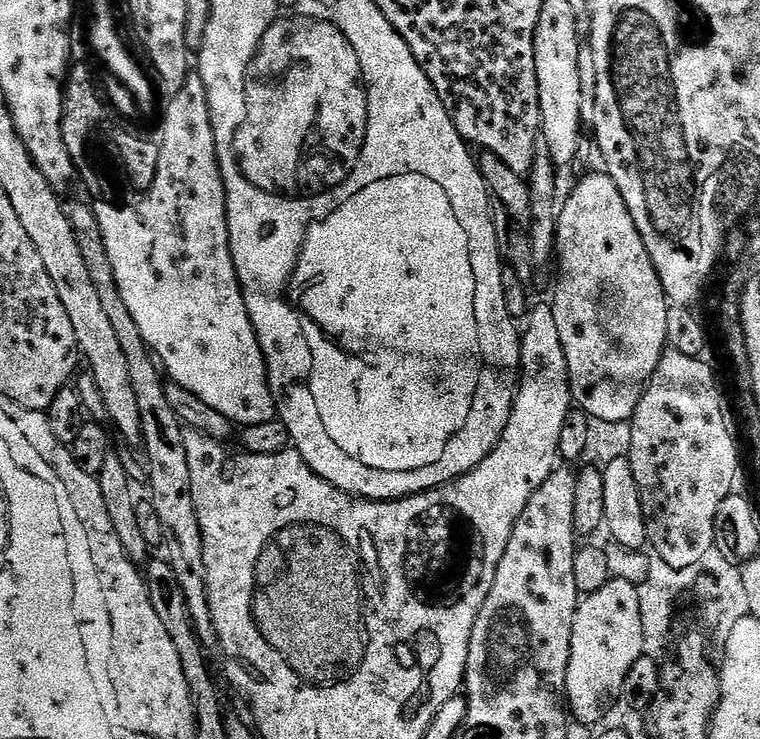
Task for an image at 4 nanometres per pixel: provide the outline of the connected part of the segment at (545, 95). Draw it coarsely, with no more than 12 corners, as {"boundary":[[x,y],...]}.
{"boundary":[[546,4],[535,30],[541,135],[570,165],[580,140],[580,33]]}

